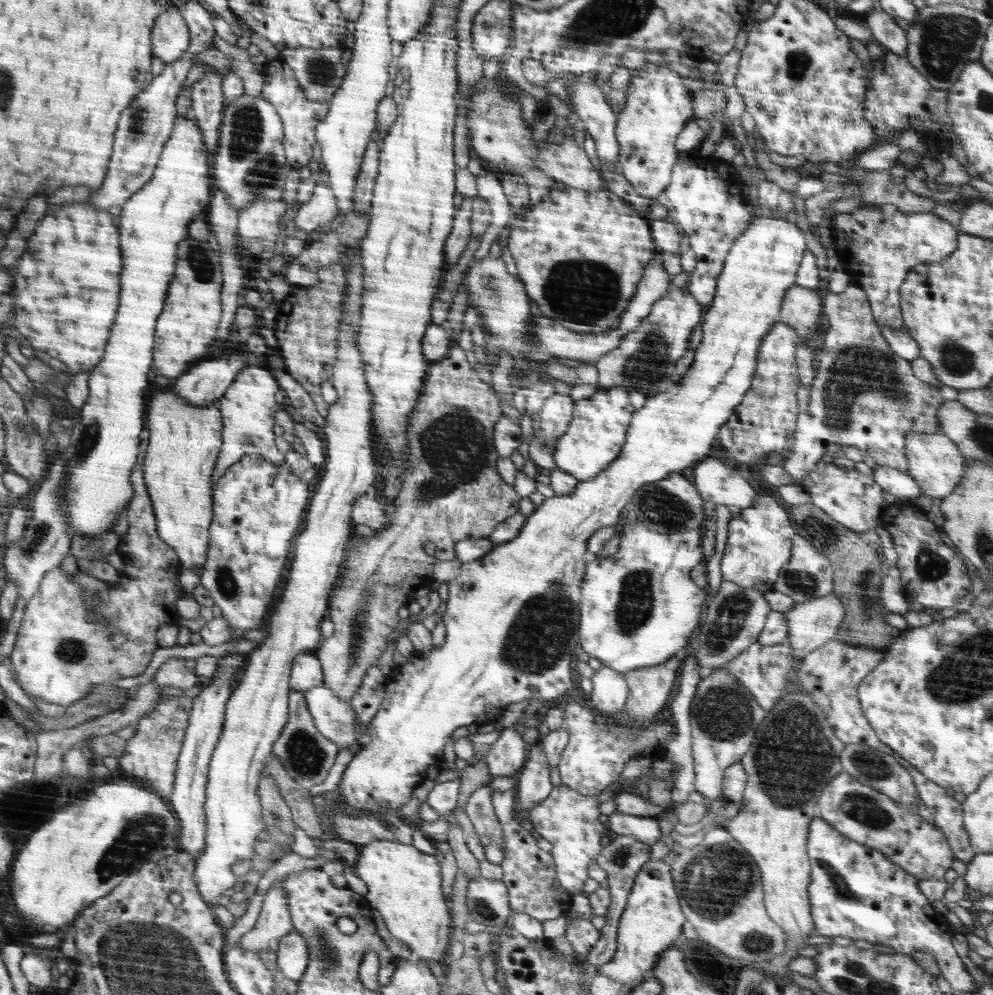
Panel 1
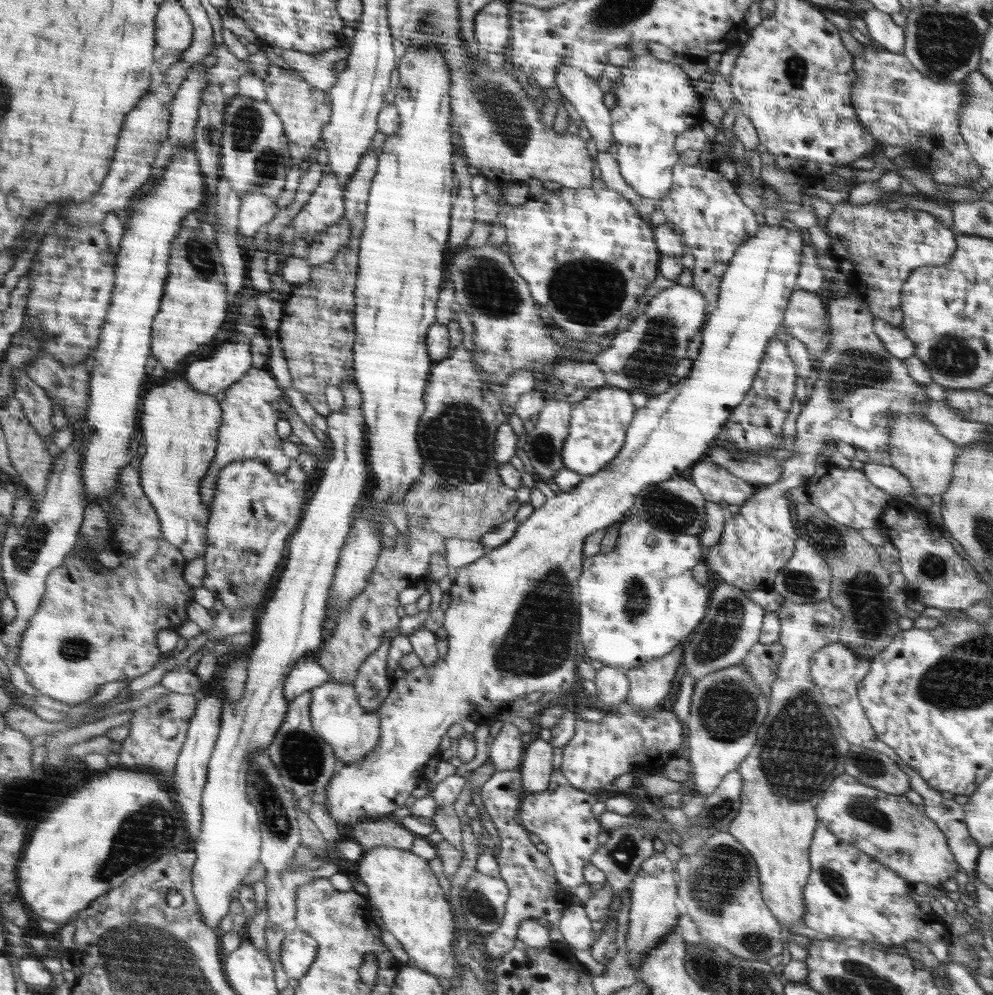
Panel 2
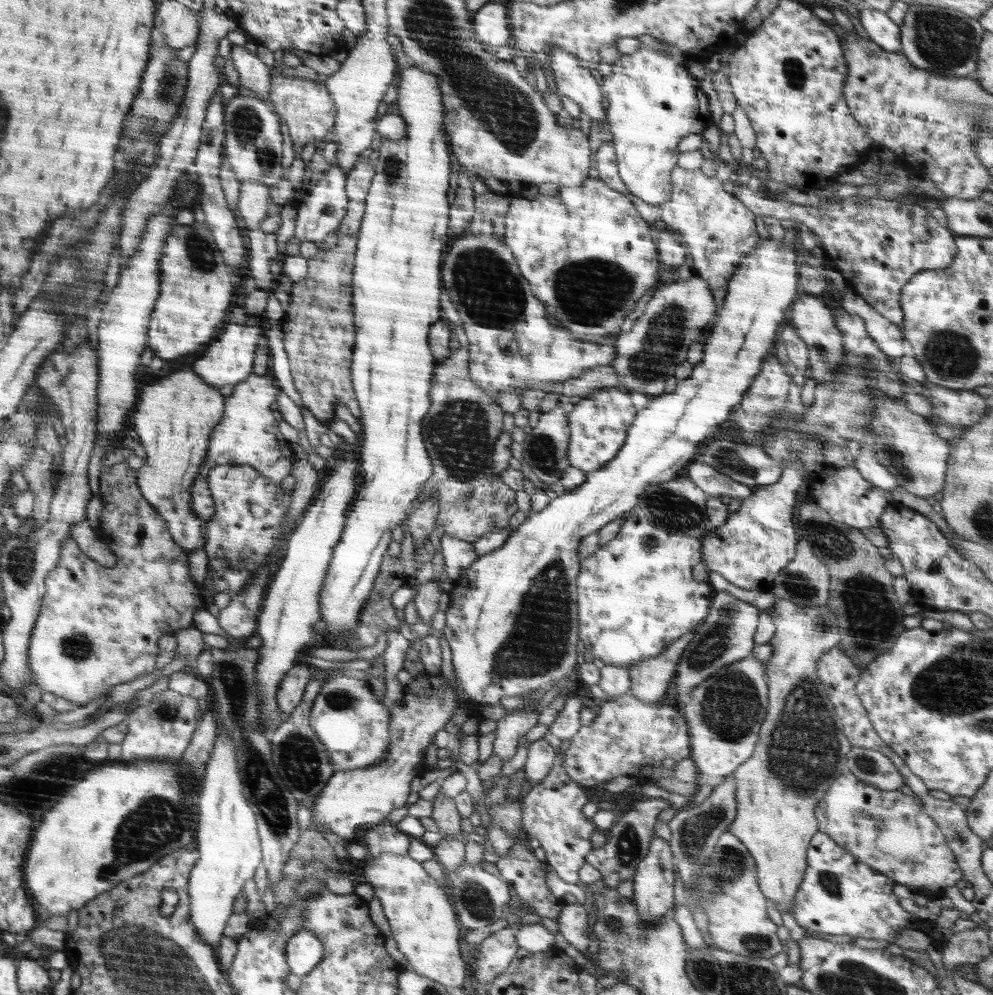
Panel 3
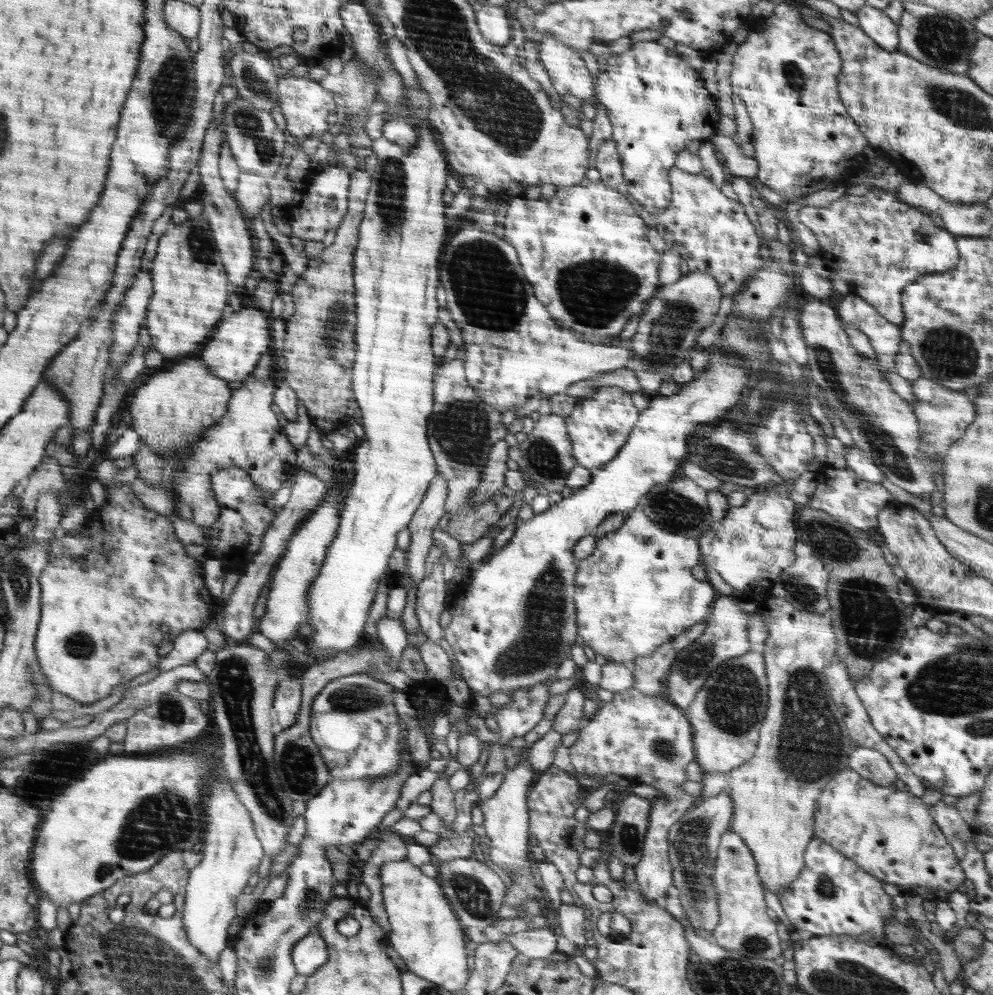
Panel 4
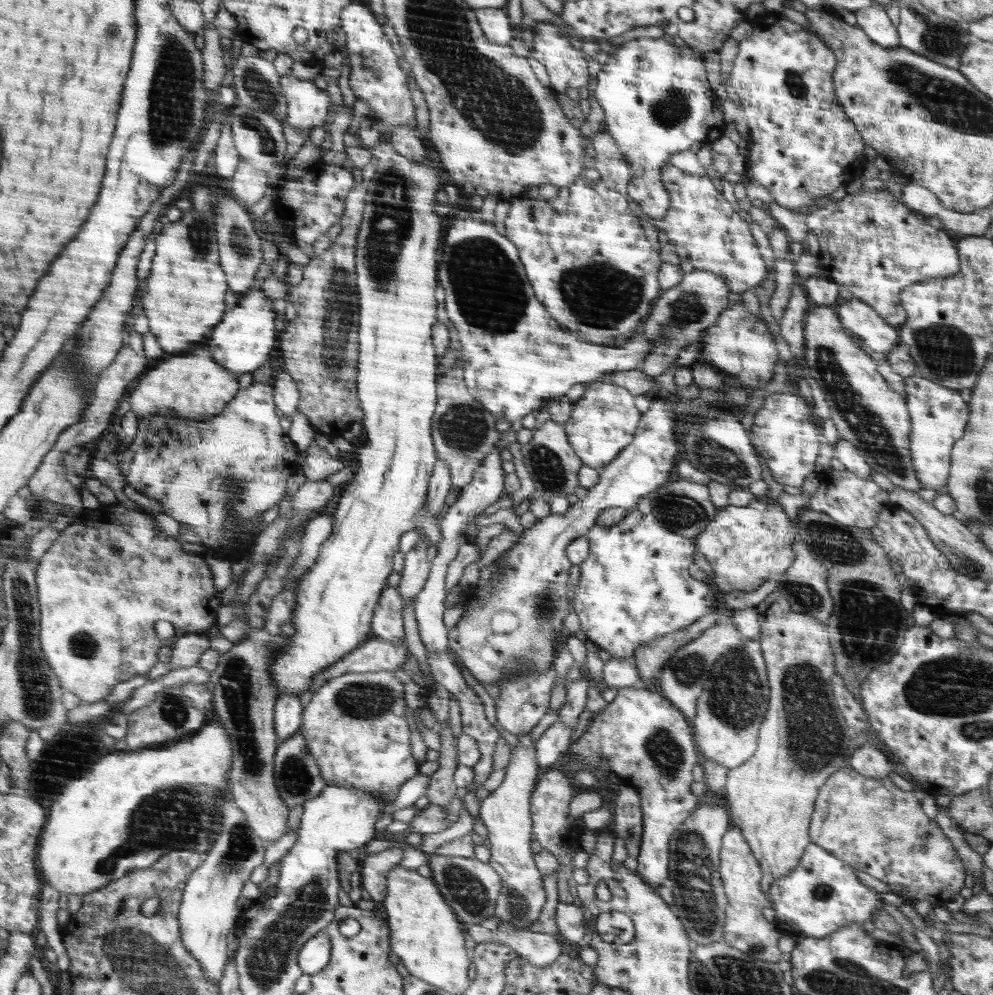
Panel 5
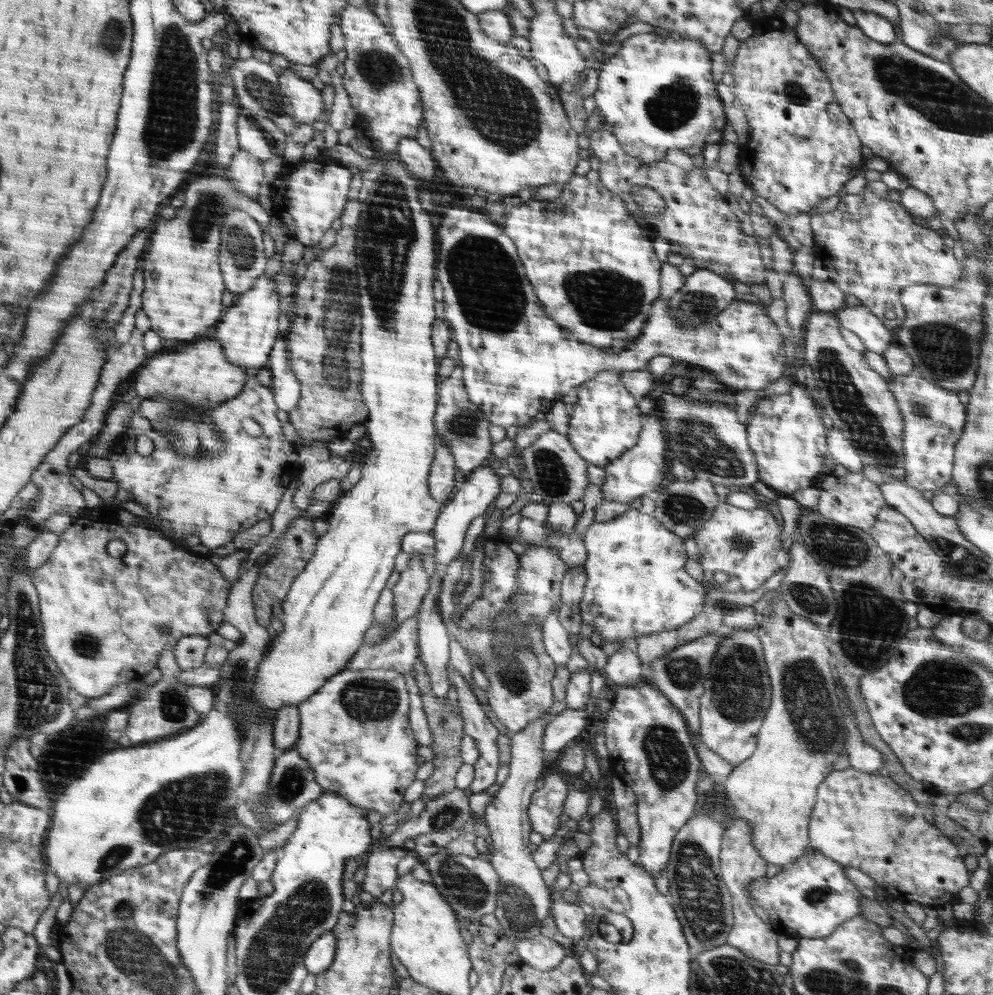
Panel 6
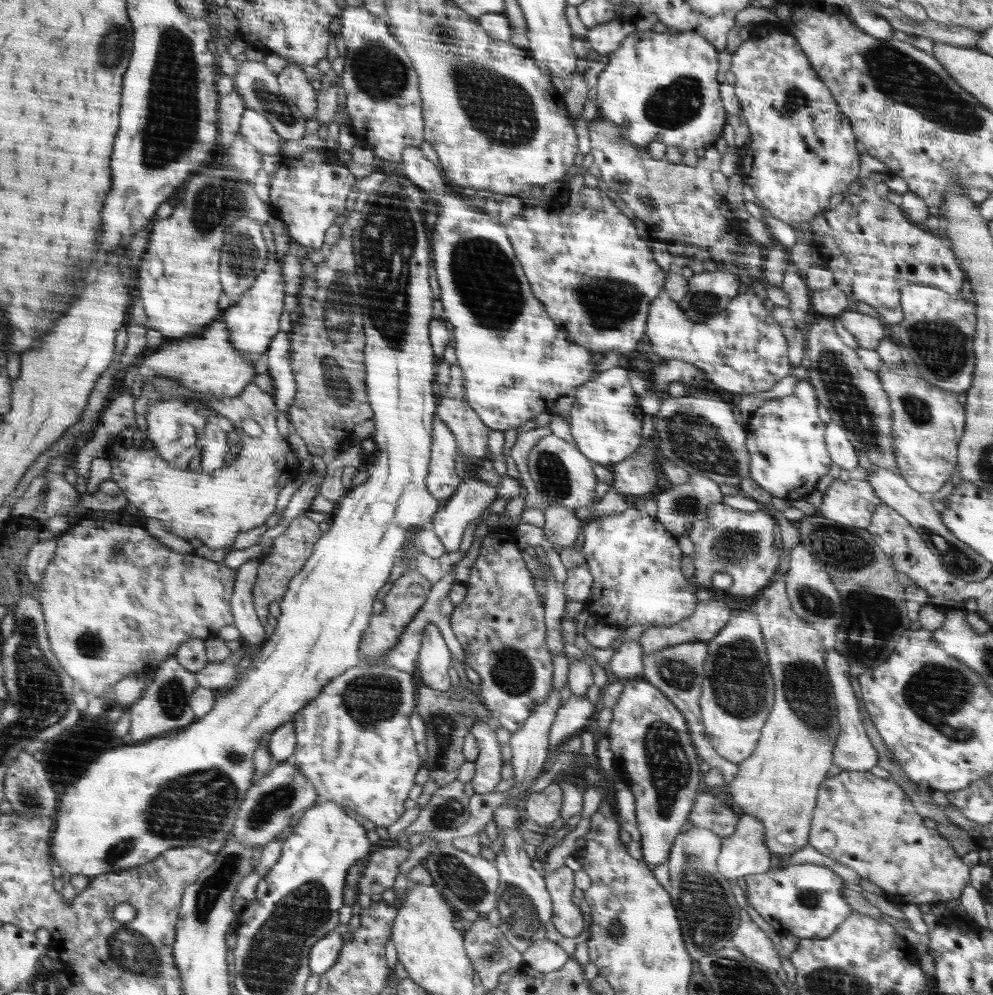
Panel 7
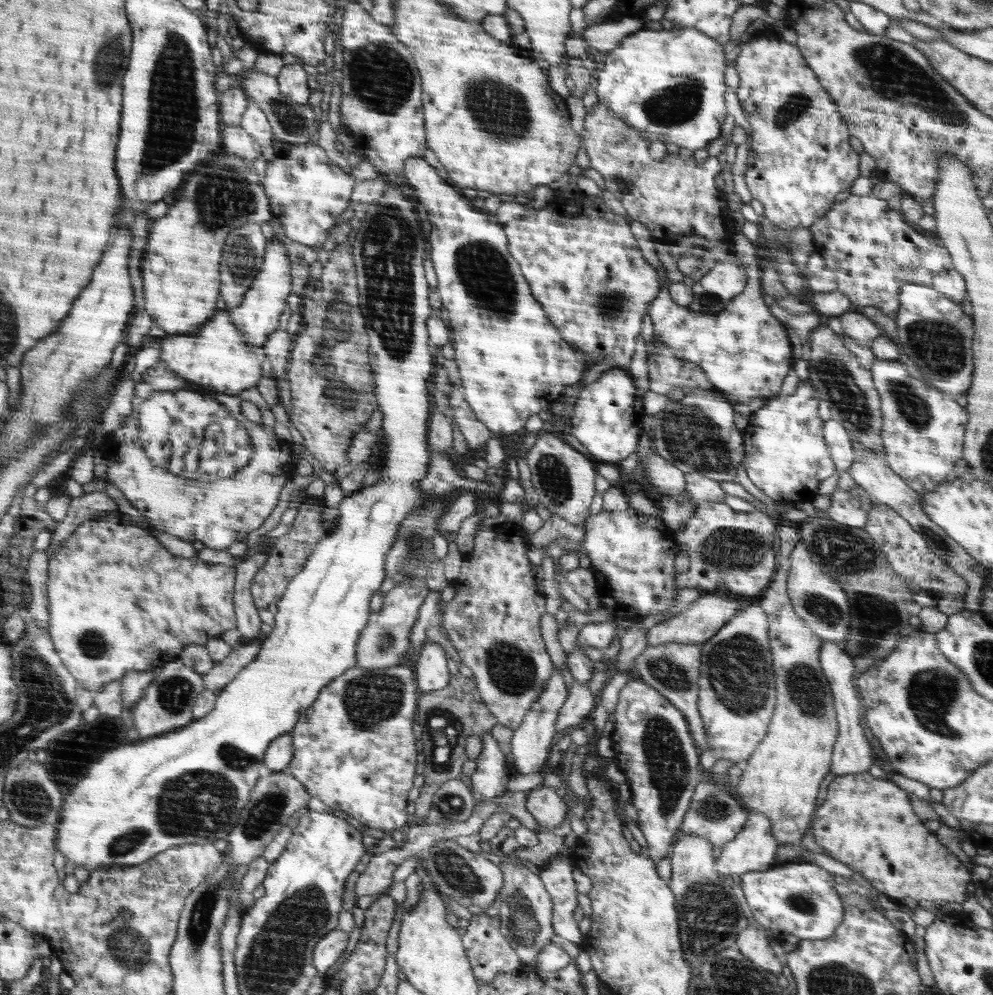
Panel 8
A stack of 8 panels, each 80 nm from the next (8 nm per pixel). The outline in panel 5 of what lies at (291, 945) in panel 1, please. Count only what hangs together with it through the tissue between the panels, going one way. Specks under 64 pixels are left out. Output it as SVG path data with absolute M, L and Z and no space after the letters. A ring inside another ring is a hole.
M326 931L316 934L311 938L299 953L299 967L304 974L316 974L330 965L331 939Z

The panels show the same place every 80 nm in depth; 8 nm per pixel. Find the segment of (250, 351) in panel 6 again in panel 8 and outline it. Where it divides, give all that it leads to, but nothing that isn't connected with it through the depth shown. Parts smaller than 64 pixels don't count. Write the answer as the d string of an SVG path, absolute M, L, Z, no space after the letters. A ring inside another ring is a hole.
M276 237L270 241L271 244L267 246L267 256L264 257L263 269L260 270L255 284L247 290L244 306L240 306L240 310L230 312L232 318L236 318L236 326L240 326L240 330L246 334L242 338L244 342L261 349L262 344L266 344L268 338L278 328L278 318L286 308L286 298L290 296L290 284L292 284L291 262L286 243L279 241Z

